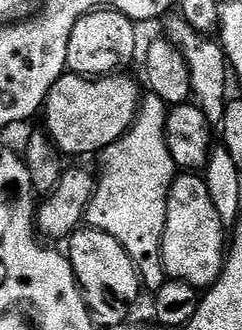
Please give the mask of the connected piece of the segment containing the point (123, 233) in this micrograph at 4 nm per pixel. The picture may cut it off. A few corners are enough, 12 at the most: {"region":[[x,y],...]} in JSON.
{"region":[[142,94],[106,147],[88,226],[111,233],[156,293],[179,174],[170,104]]}

